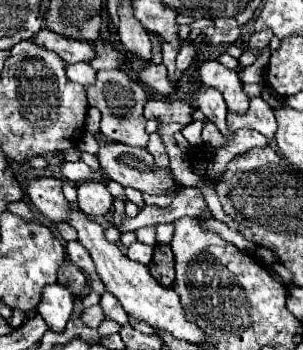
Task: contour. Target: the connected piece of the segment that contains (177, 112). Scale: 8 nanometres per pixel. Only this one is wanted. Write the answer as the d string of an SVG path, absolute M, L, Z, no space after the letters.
M148 100L144 106L144 118L146 120L158 120L158 122L180 122L190 124L194 108L182 100Z

